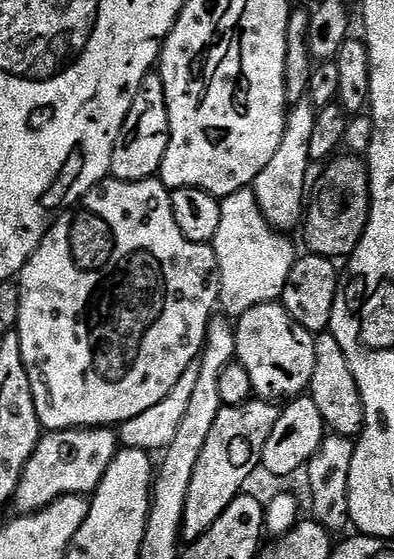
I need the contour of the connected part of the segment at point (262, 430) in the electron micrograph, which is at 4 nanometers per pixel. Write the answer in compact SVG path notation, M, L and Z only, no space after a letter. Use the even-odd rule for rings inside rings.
M248 400L241 406L223 405L213 420L213 429L205 439L205 448L201 448L201 457L197 460L197 469L193 471L193 481L189 484L189 496L183 513L184 543L197 541L209 528L213 528L217 516L229 508L229 504L244 489L251 473L260 469L263 460L265 440L277 424L280 407L266 400Z

